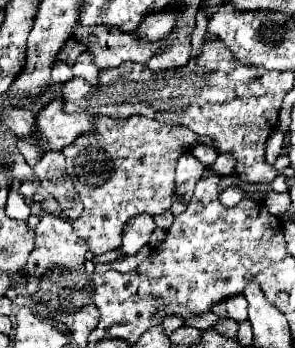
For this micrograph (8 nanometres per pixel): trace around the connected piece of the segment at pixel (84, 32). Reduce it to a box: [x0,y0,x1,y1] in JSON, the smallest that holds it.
[75,25,167,69]

